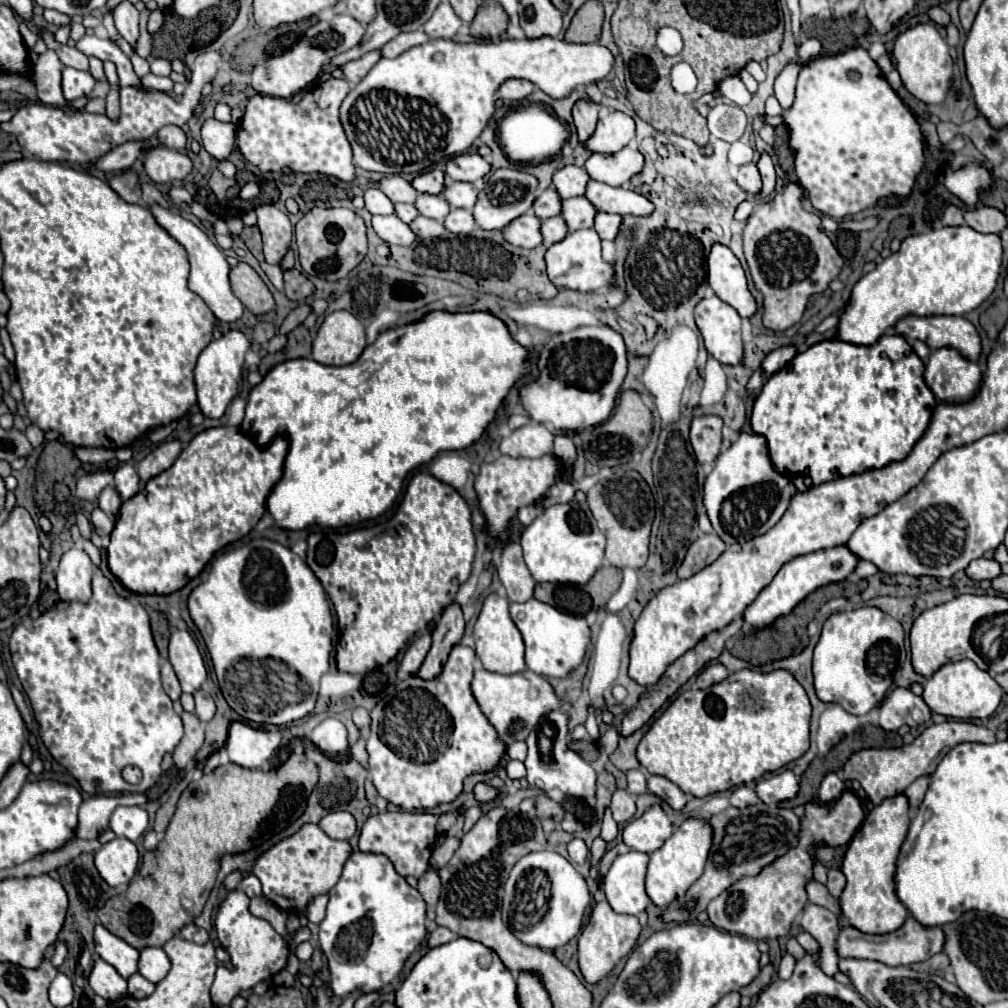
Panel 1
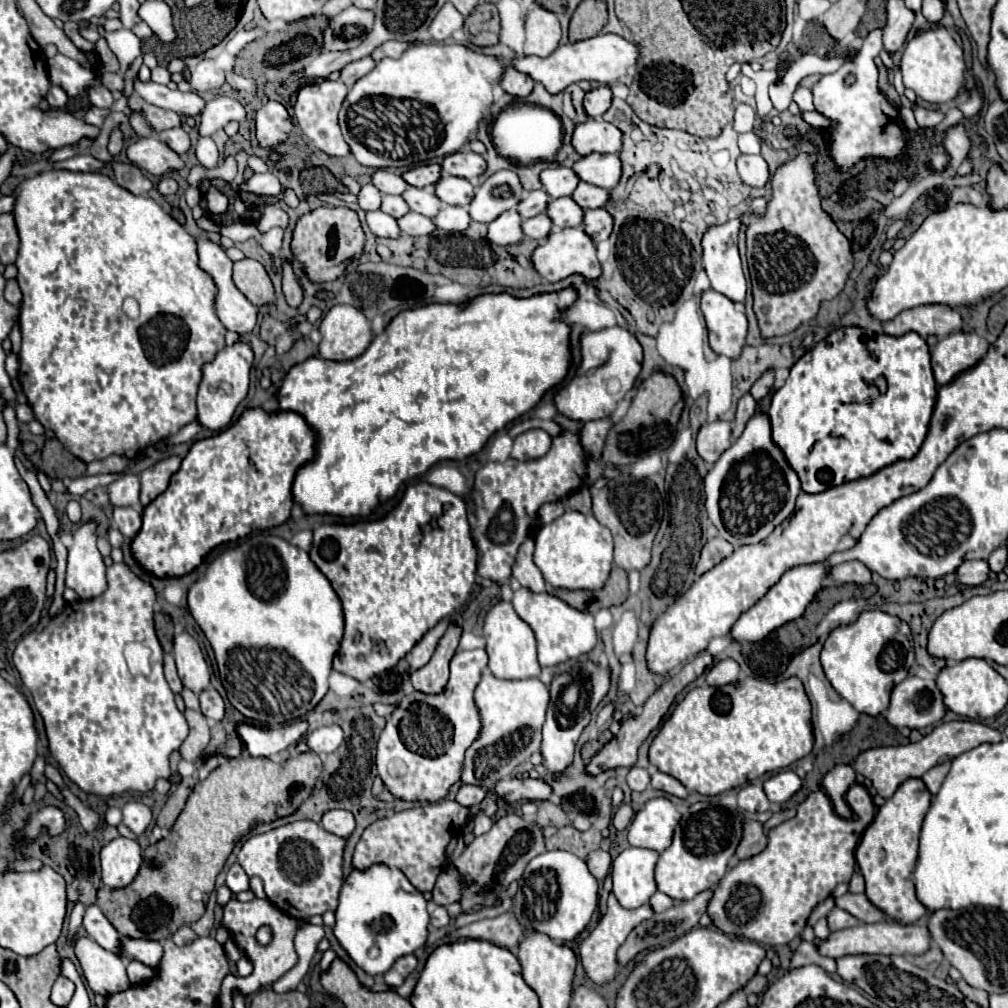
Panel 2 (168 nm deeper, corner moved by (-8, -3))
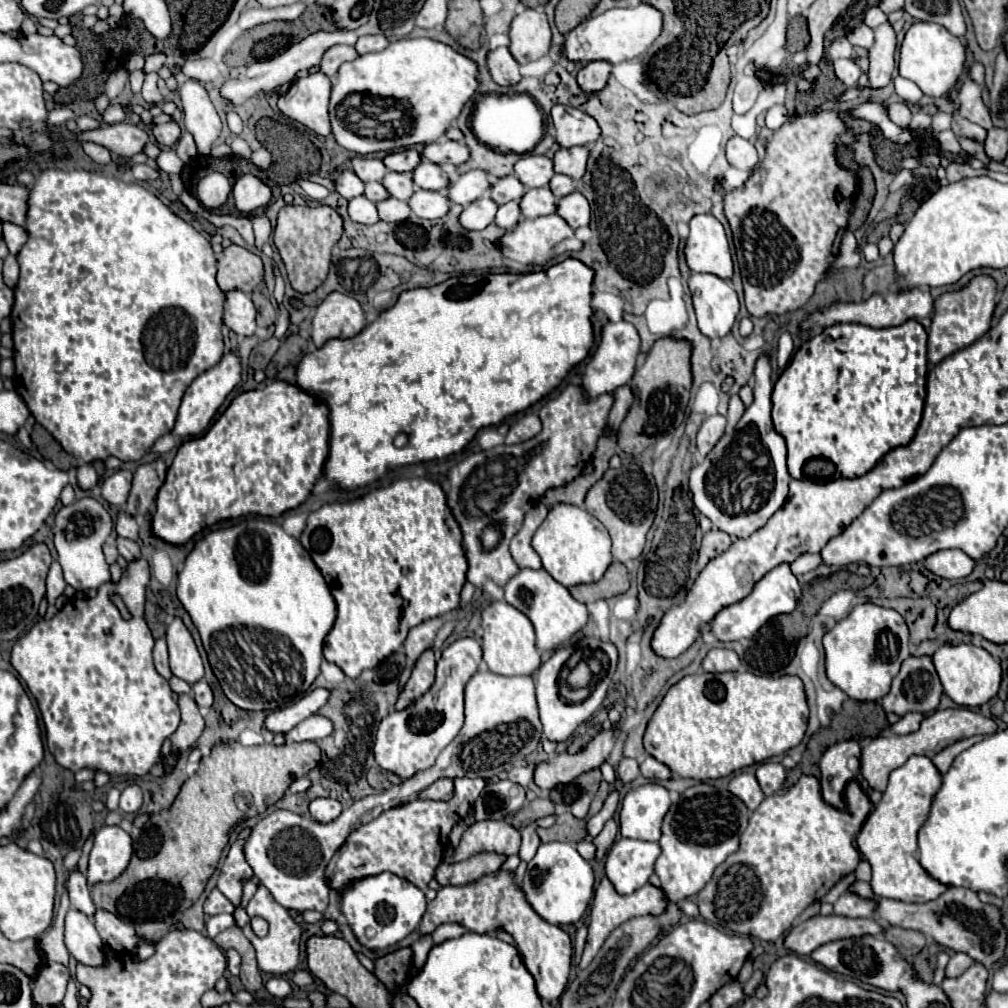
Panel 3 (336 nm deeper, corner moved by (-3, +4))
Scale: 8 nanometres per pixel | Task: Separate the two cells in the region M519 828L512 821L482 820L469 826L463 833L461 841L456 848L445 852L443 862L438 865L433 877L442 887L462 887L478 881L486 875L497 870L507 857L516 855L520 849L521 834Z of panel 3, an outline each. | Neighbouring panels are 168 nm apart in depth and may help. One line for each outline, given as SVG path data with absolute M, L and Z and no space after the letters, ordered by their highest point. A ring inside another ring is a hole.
M482 820L469 826L456 848L445 852L443 862L457 863L478 853L496 853L509 857L520 849L521 834L512 821Z
M478 853L457 863L442 862L438 865L433 878L442 887L462 887L501 870L500 866L506 859L506 856L496 853Z

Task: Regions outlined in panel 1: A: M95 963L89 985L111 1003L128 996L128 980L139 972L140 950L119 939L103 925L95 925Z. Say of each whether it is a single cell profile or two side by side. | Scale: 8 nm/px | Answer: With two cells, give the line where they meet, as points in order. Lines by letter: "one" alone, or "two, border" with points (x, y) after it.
A: two, border (96, 955), (108, 962), (127, 980)

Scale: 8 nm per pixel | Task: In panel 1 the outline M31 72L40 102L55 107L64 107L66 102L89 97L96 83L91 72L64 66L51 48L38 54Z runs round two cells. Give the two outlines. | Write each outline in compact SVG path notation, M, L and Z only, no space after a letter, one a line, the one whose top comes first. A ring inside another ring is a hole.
M47 48L44 53L38 54L35 67L31 69L31 72L41 103L55 107L67 105L62 91L63 68L63 63L53 49Z
M66 67L62 69L62 91L66 102L75 101L80 97L89 97L96 83L91 72L79 71Z

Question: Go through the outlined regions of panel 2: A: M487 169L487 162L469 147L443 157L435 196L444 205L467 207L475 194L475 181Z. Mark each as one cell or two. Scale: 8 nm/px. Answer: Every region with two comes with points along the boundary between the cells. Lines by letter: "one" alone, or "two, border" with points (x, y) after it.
A: two, border (441, 171), (451, 175), (458, 175), (474, 182)

